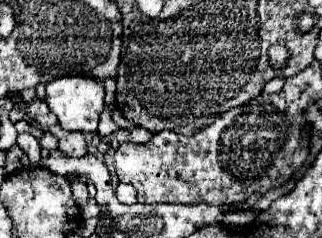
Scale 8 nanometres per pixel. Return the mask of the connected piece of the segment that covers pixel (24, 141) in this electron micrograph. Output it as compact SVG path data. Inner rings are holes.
M18 133L18 145L24 149L24 153L32 159L32 163L40 161L40 139L36 139L30 133Z

